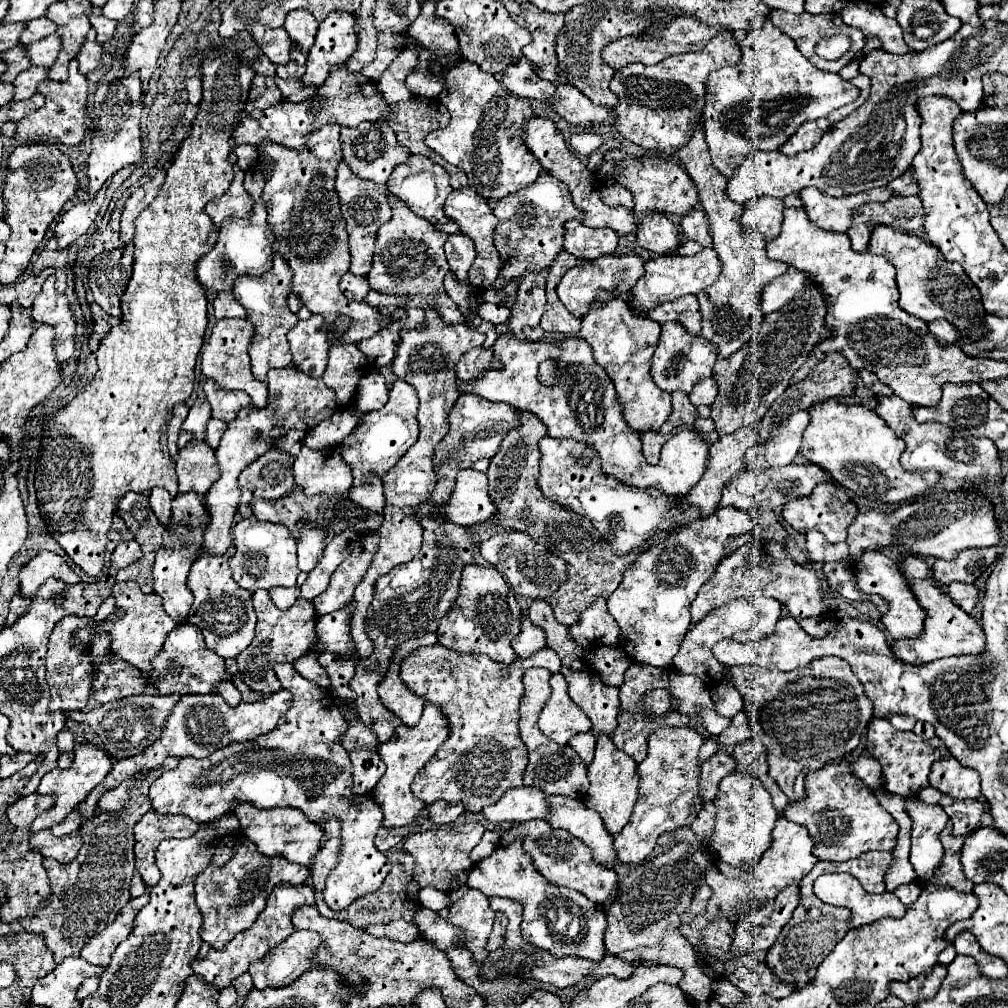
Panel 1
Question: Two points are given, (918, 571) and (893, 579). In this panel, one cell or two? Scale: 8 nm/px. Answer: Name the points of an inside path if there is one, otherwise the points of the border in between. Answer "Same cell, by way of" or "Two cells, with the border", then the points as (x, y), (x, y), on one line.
Two cells, with the border (924, 627), (927, 612), (920, 606), (918, 599), (910, 590), (907, 578), (902, 574), (901, 568)

